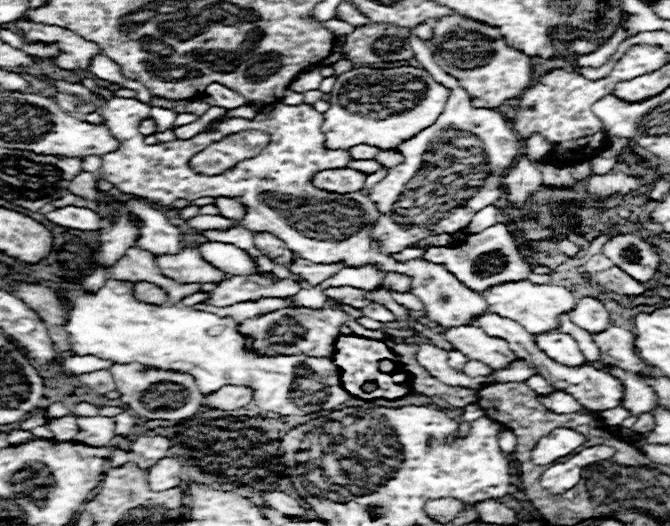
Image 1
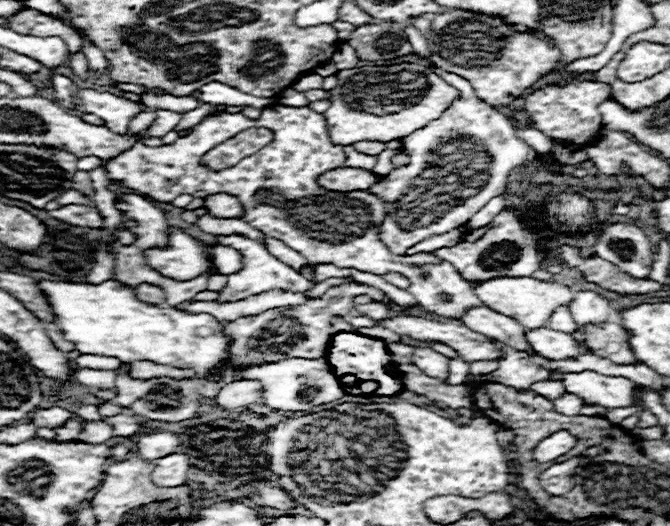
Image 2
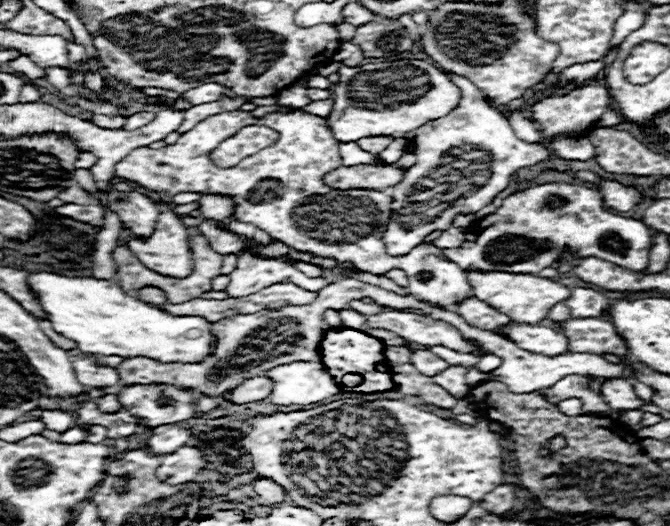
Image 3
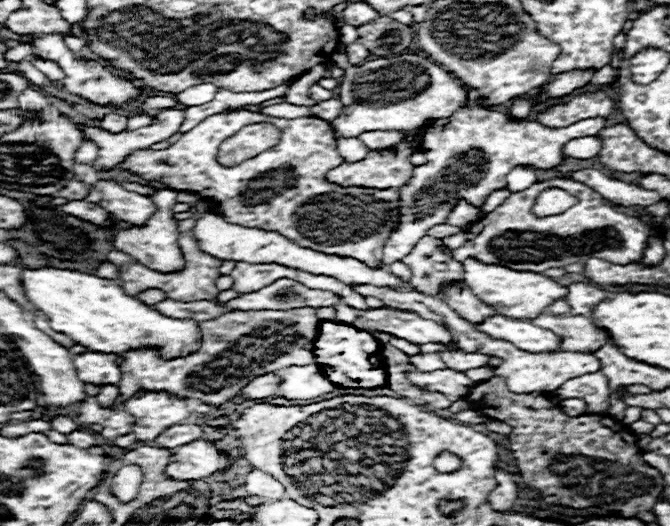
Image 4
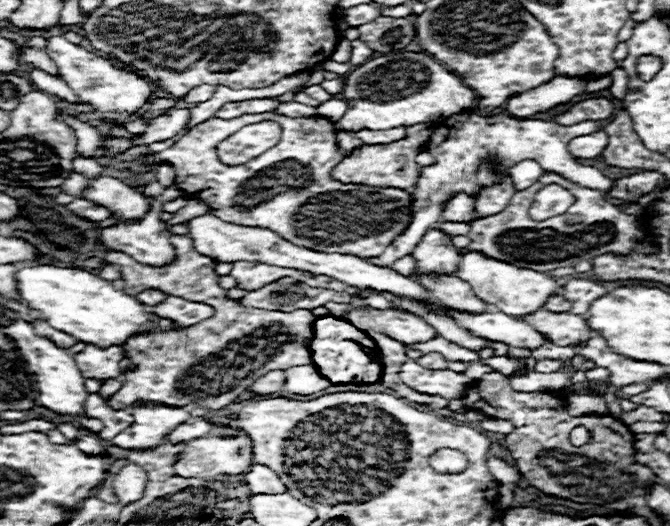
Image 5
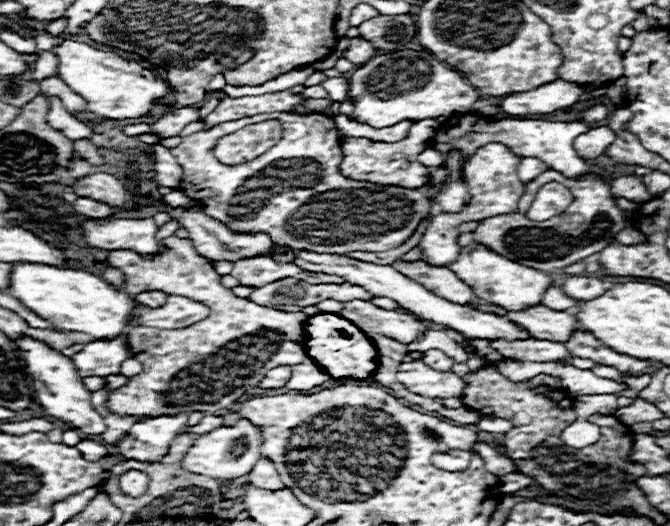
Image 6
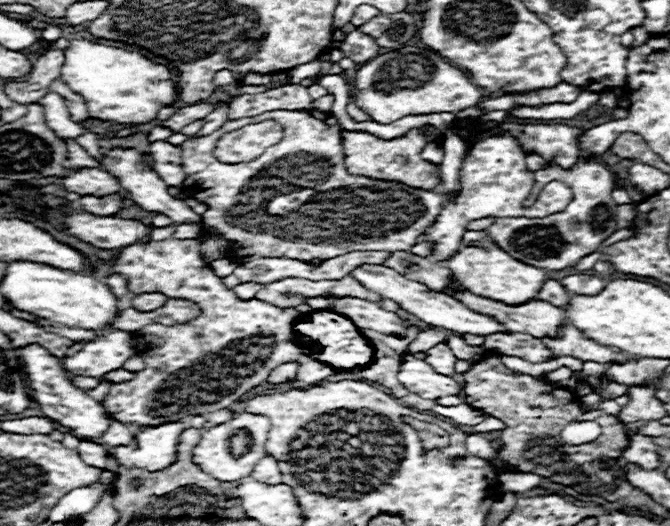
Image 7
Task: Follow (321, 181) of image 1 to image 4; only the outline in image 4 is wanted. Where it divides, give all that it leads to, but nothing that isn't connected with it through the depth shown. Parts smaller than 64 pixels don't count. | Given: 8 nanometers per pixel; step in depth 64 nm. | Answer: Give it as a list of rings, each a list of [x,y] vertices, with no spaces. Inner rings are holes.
[[[416,128],[406,134],[402,142],[398,142],[394,148],[384,150],[370,150],[364,160],[358,162],[342,162],[340,166],[332,168],[328,172],[328,180],[340,184],[340,186],[364,186],[364,188],[402,188],[412,178],[412,162],[410,156],[416,152],[416,148],[422,144],[422,128]]]

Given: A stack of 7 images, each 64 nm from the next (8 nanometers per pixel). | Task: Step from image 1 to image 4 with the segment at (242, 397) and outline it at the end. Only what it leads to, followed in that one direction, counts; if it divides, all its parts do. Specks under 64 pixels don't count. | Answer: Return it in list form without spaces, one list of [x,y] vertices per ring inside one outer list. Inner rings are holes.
[[[270,372],[270,374],[264,374],[264,376],[258,376],[256,380],[252,380],[240,394],[250,398],[250,400],[258,400],[258,398],[268,398],[268,396],[274,396],[276,390],[280,386],[280,378]]]

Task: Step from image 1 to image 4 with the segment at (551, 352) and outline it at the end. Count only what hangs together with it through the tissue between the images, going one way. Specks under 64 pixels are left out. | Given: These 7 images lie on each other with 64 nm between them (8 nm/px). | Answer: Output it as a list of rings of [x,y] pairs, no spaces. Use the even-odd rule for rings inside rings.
[[[496,314],[476,324],[476,330],[488,336],[496,336],[496,340],[508,340],[516,348],[526,350],[530,354],[560,350],[558,336],[554,336],[550,330],[530,324],[528,320],[514,320],[514,318]]]

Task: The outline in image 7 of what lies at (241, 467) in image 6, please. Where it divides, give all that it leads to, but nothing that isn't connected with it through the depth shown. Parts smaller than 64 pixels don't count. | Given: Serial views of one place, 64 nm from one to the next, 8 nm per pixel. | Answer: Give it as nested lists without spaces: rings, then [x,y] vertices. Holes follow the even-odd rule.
[[[242,412],[220,426],[202,430],[200,444],[196,444],[196,448],[192,450],[194,464],[198,464],[198,468],[204,468],[204,472],[208,472],[210,476],[216,476],[216,480],[222,482],[240,480],[252,472],[260,456],[266,456],[264,444],[268,430],[270,430],[270,420],[262,414],[250,414],[250,412]]]

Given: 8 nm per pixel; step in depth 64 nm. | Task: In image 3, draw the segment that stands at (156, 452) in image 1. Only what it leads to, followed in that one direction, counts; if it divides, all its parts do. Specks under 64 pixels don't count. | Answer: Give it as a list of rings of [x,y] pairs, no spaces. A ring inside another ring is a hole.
[[[168,426],[166,430],[150,436],[148,450],[160,452],[160,454],[172,454],[172,452],[176,452],[176,448],[188,444],[190,438],[192,438],[190,430],[180,428],[180,426]]]

